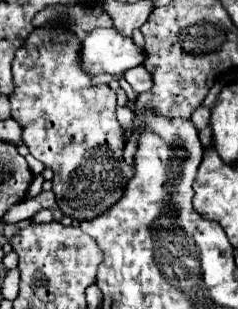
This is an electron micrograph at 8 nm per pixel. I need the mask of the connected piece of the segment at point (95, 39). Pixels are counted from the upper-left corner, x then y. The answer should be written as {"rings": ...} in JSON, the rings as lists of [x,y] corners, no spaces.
{"rings":[[[97,27],[83,39],[81,65],[91,77],[99,73],[123,75],[127,69],[143,65],[145,57],[145,49],[135,45],[131,37],[121,35],[115,27]]]}

